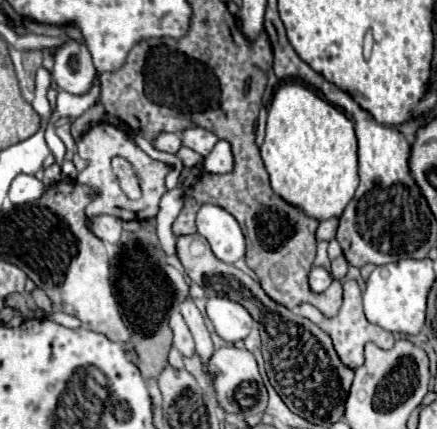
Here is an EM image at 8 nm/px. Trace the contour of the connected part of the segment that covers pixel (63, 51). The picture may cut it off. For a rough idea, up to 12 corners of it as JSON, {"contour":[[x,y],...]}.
{"contour":[[67,38],[53,80],[65,92],[89,90],[95,68],[87,44]]}

